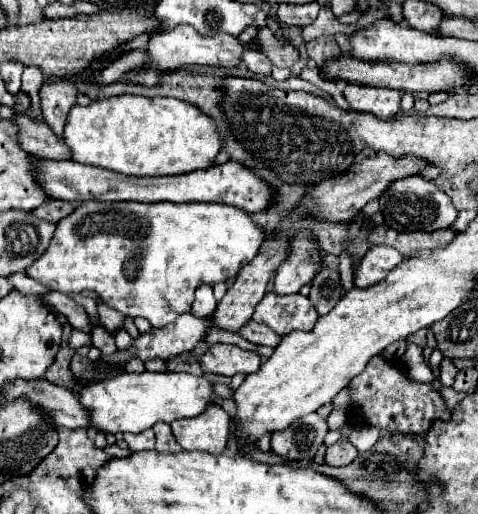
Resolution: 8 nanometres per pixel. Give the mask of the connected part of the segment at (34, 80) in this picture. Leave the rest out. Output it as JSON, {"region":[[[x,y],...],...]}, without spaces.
{"region":[[[27,67],[23,71],[23,91],[31,97],[31,109],[27,115],[31,117],[41,117],[41,111],[39,111],[39,97],[37,97],[37,91],[39,87],[43,85],[43,77],[41,77],[41,71],[37,67]]]}

